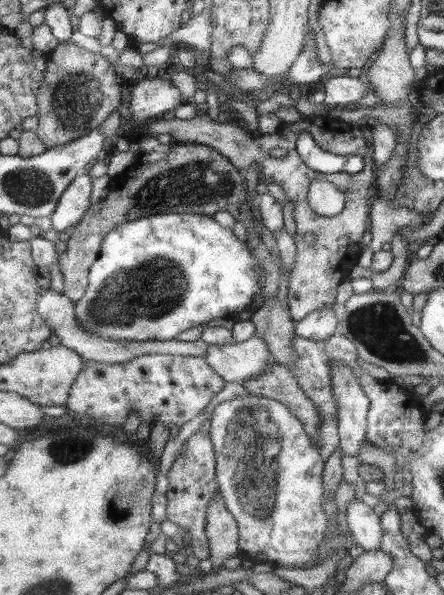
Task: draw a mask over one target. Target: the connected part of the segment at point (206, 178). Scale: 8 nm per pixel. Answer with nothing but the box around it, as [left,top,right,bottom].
[59,143,264,303]

